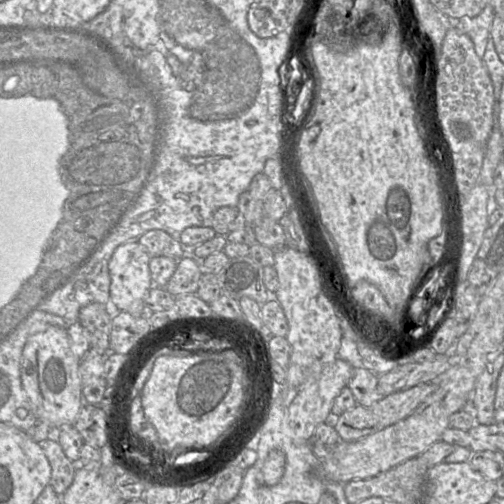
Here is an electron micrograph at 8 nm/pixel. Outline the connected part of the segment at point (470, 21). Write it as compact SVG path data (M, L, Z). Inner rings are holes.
M489 2L477 16L451 18L452 27L456 27L470 37L476 54L482 60L486 51L487 43L490 39L494 17L495 12L493 6Z

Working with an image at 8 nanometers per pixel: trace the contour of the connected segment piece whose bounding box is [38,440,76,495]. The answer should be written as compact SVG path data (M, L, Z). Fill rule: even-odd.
M52 440L38 443L46 455L51 466L49 485L54 491L62 495L72 484L76 472L76 464L64 453L60 444Z

